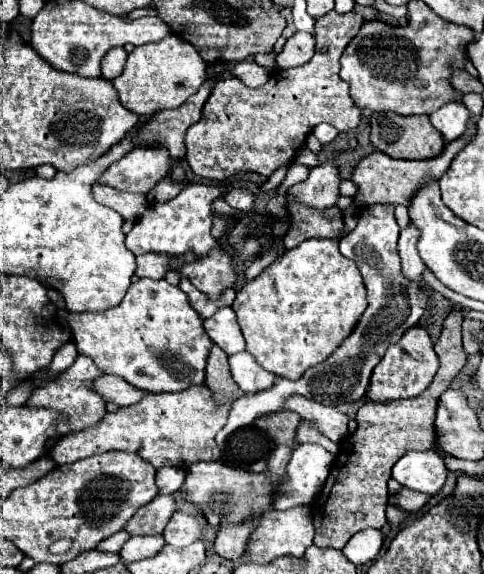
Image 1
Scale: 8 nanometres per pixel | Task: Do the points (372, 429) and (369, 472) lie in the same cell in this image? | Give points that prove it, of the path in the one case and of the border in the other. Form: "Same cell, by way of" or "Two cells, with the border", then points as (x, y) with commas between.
Same cell, by way of (367, 463)

